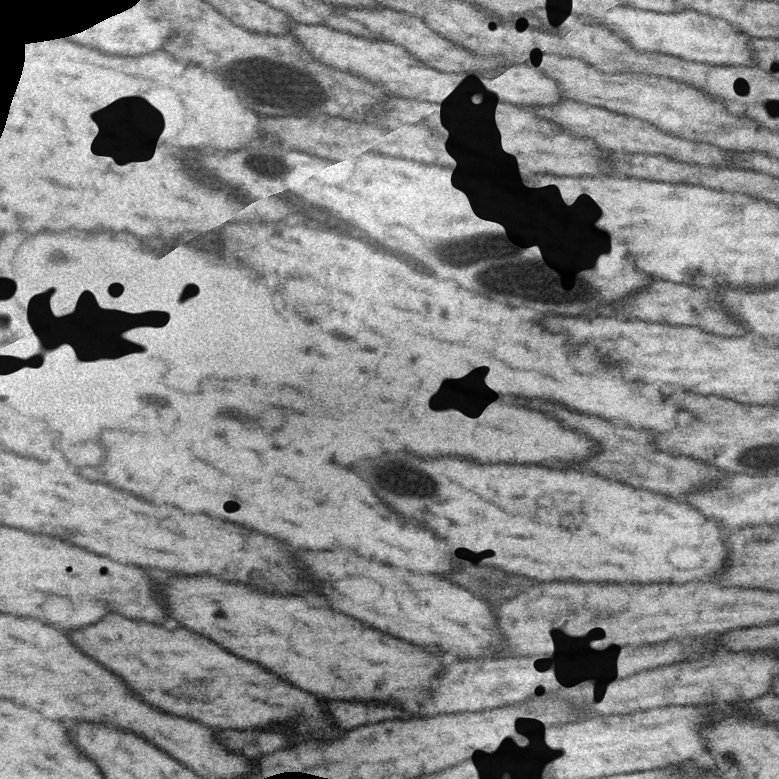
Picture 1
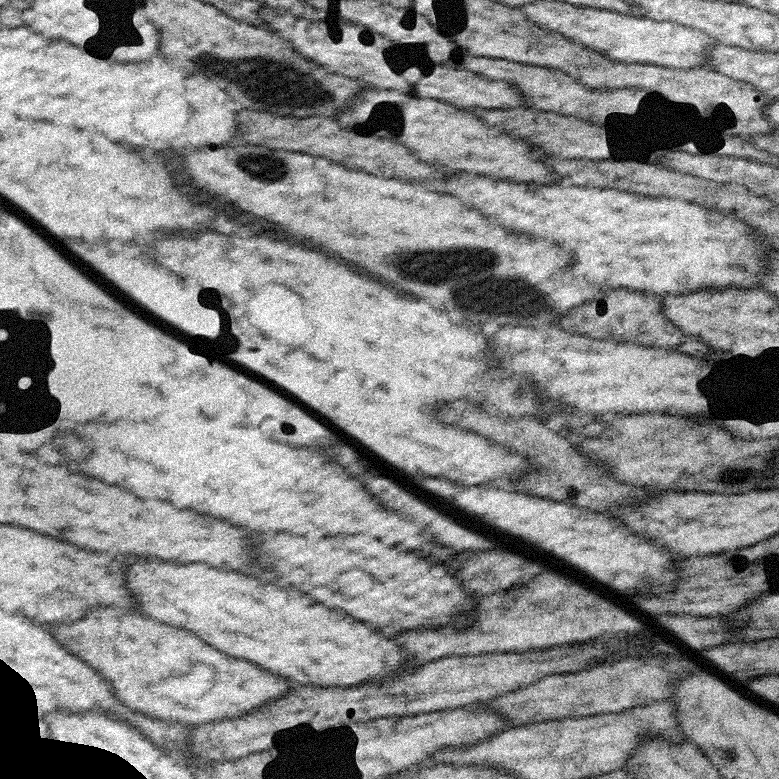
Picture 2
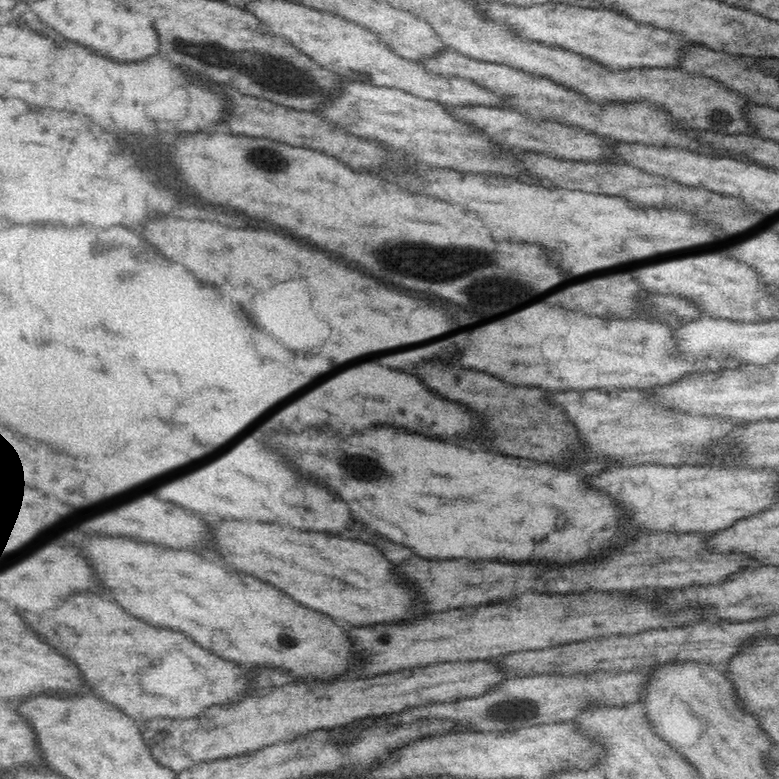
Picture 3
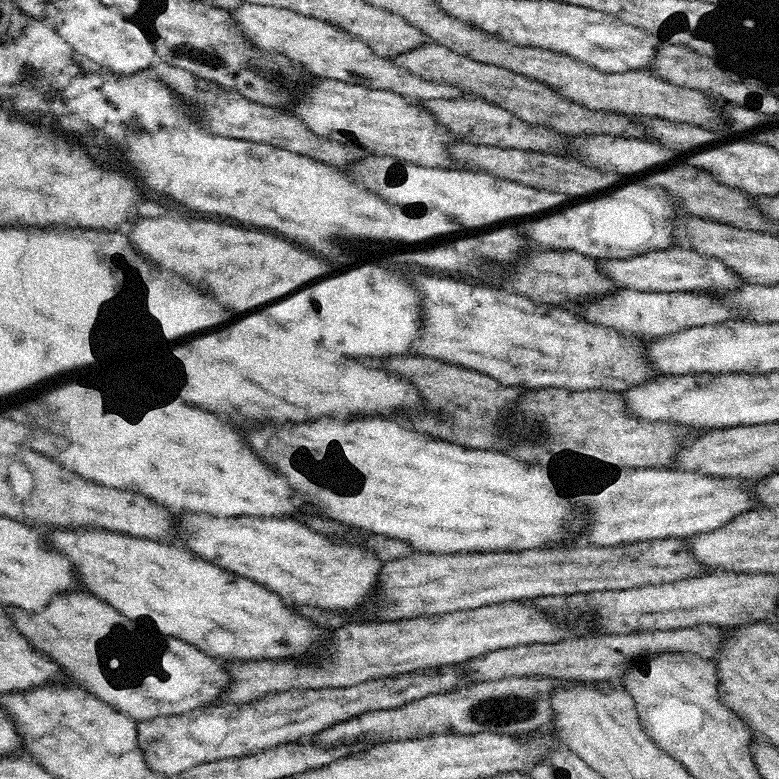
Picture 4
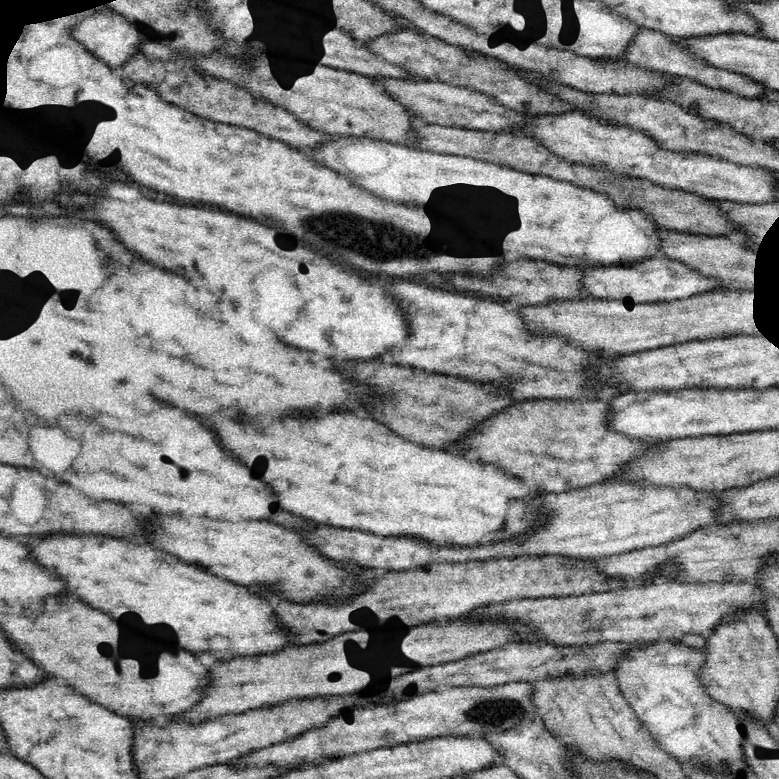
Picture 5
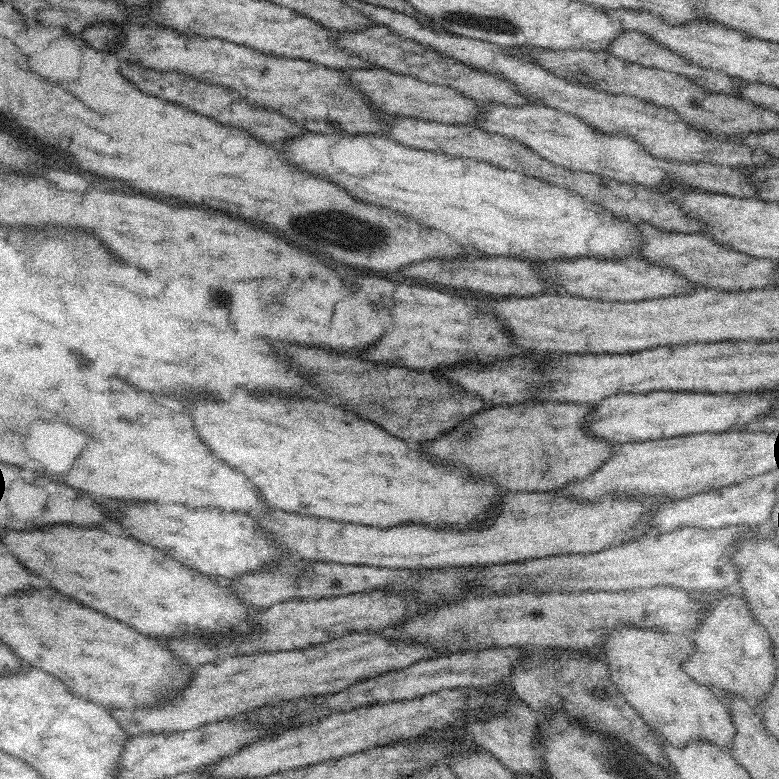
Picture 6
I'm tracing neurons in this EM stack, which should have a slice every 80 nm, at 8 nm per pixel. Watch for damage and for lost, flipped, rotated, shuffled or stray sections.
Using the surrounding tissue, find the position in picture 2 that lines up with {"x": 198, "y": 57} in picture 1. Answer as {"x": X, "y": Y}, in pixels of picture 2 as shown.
{"x": 204, "y": 59}

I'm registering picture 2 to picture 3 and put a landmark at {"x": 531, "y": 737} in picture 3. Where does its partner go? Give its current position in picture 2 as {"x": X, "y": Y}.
{"x": 538, "y": 733}

